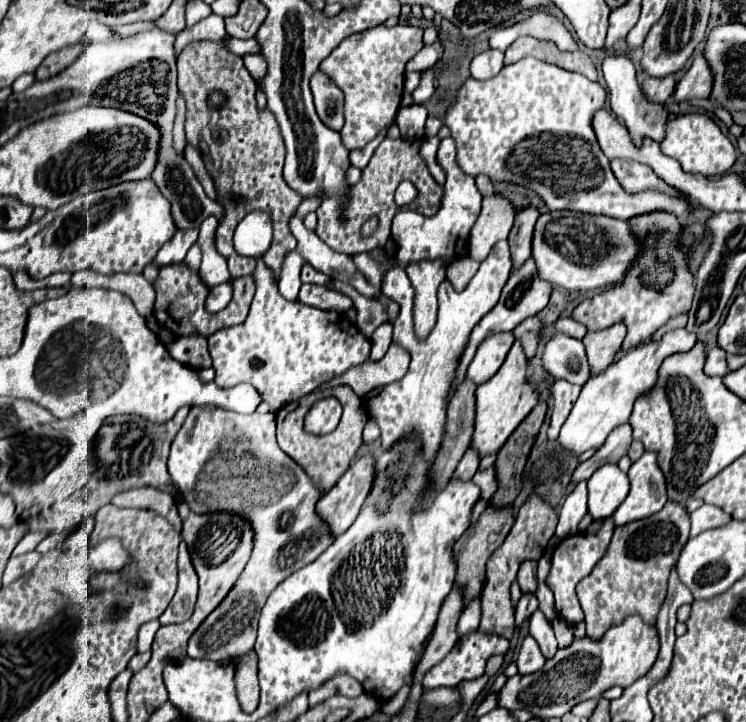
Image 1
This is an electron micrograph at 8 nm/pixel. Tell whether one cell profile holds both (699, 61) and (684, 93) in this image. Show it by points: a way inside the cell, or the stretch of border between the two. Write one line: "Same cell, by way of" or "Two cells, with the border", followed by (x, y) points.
Same cell, by way of (689, 77)

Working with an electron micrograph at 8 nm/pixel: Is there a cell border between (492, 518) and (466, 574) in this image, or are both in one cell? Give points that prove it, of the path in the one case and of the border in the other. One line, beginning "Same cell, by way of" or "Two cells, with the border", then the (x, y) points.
Same cell, by way of (471, 546)

